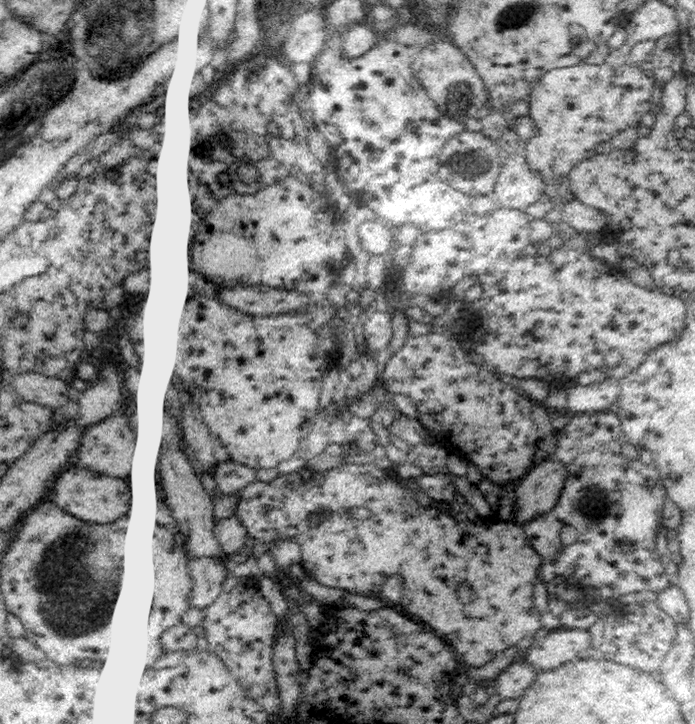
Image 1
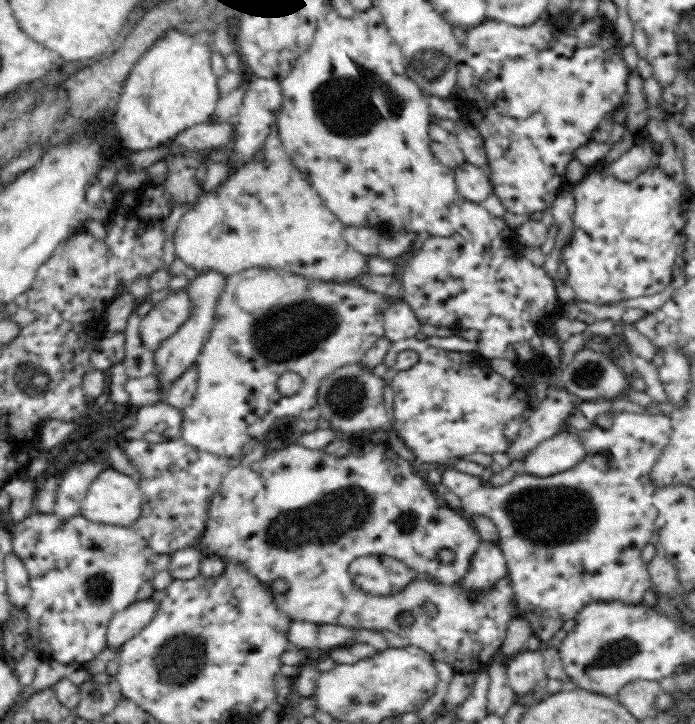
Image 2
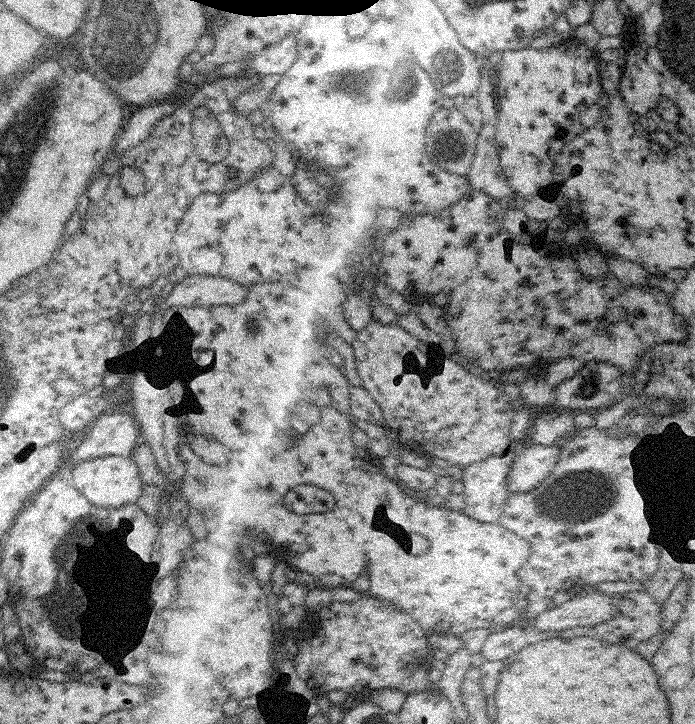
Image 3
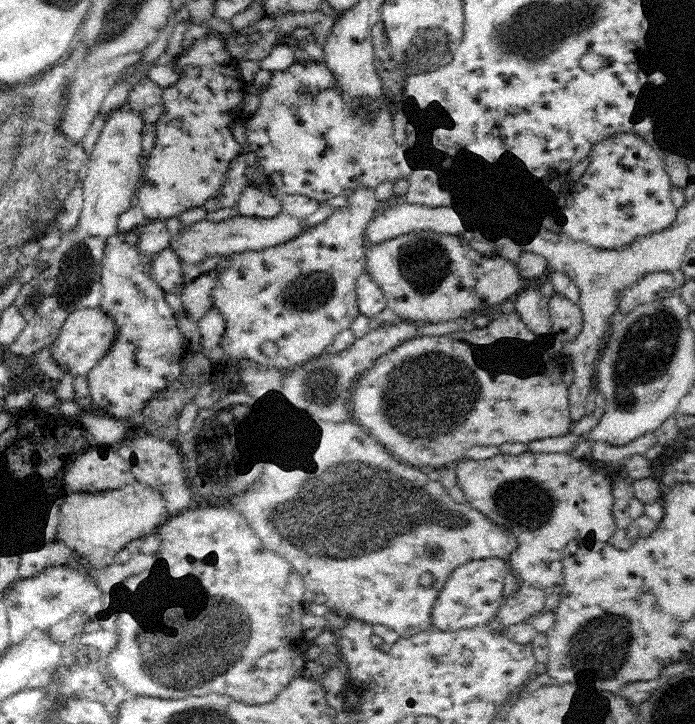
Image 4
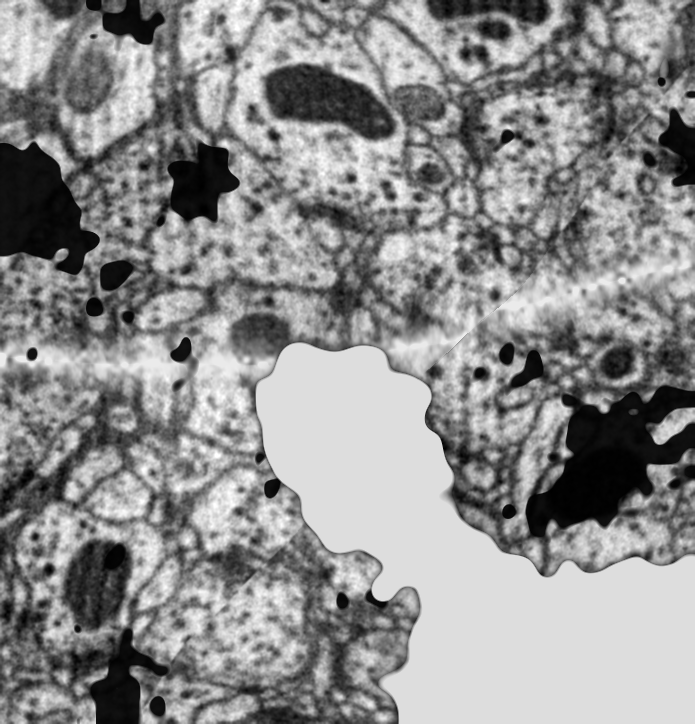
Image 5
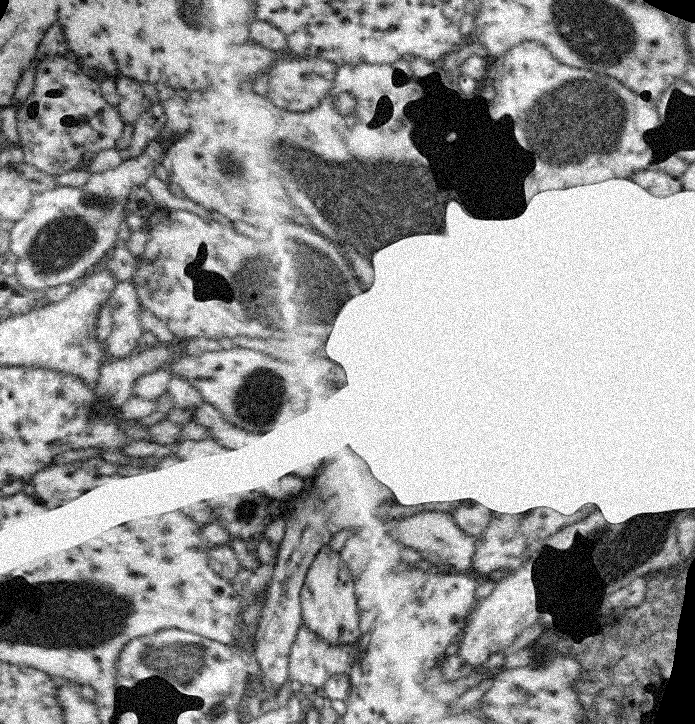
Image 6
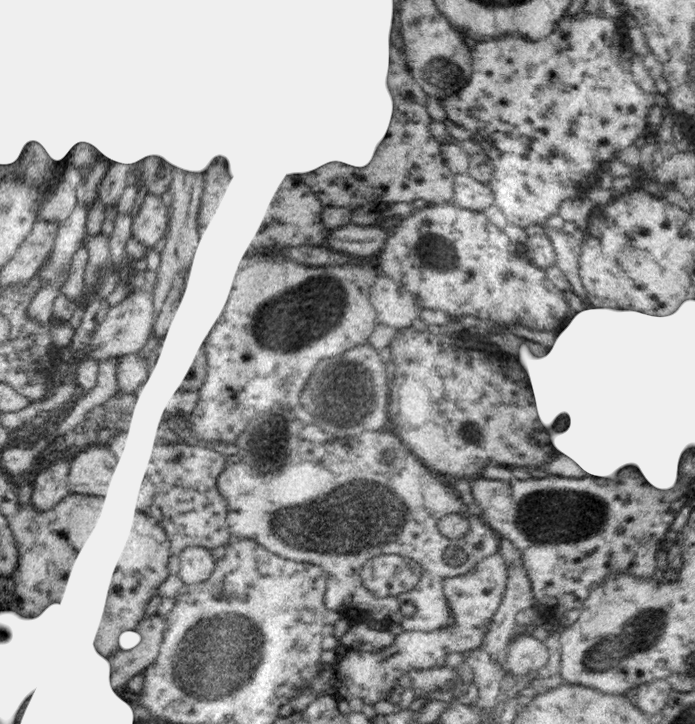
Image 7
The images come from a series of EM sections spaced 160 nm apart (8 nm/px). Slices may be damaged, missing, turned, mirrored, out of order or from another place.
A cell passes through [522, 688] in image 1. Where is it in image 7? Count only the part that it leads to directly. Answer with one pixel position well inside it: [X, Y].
[527, 656]

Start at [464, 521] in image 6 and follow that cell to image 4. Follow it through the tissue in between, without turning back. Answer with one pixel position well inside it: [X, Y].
[166, 267]

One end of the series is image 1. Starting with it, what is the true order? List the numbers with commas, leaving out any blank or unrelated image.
1, 3, 5, 2, 7, 4, 6

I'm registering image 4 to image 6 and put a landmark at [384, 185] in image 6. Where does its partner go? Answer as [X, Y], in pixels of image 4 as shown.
[373, 534]

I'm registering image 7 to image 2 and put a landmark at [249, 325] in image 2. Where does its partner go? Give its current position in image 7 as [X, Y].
[250, 321]

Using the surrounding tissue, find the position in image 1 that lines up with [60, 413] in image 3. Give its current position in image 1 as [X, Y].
[36, 423]

